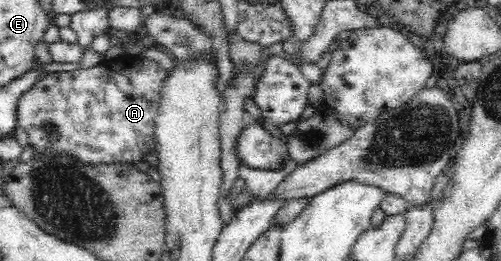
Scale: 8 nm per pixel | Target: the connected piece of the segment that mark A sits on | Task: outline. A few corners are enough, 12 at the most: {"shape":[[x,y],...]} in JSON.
{"shape":[[124,53],[17,101],[36,155],[137,168],[168,71]]}

